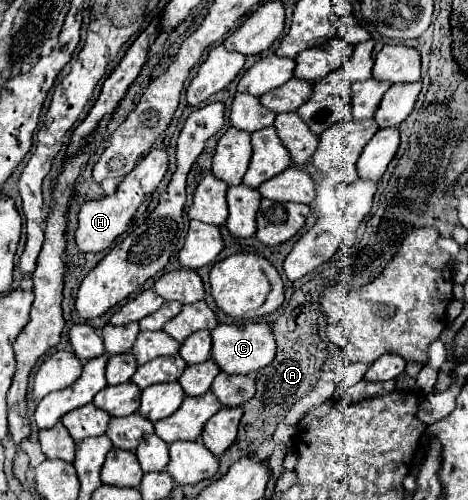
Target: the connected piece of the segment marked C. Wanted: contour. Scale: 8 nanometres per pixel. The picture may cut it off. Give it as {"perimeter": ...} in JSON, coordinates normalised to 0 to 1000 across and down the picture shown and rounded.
{"perimeter":[[[517,642],[517,646],[470,646],[453,662],[453,718],[470,730],[474,742],[500,750],[530,750],[556,742],[564,730],[581,726],[590,710],[590,682],[581,670],[581,654],[573,646]]]}

